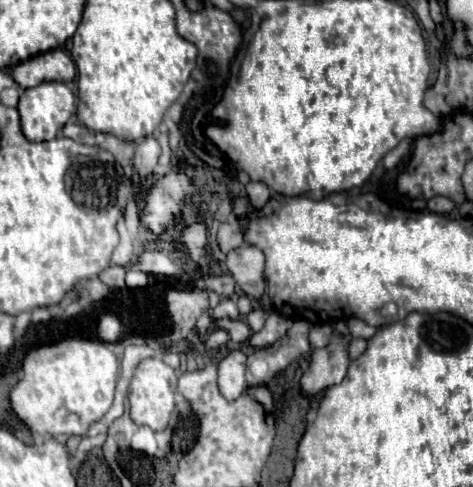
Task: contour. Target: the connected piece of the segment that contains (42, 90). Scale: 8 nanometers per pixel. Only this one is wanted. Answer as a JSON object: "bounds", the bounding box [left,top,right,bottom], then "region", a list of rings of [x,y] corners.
{"bounds":[18,81,76,141],"region":[[[46,81],[22,93],[18,103],[18,113],[22,121],[22,133],[28,141],[48,141],[54,139],[64,127],[64,123],[76,113],[76,95],[68,89],[66,83]]]}

